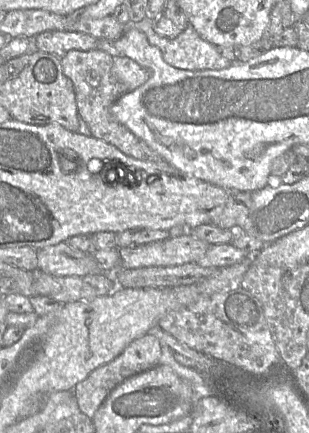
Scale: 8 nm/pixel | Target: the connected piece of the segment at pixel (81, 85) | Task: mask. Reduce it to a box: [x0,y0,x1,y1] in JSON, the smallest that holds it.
[61,49,161,161]

